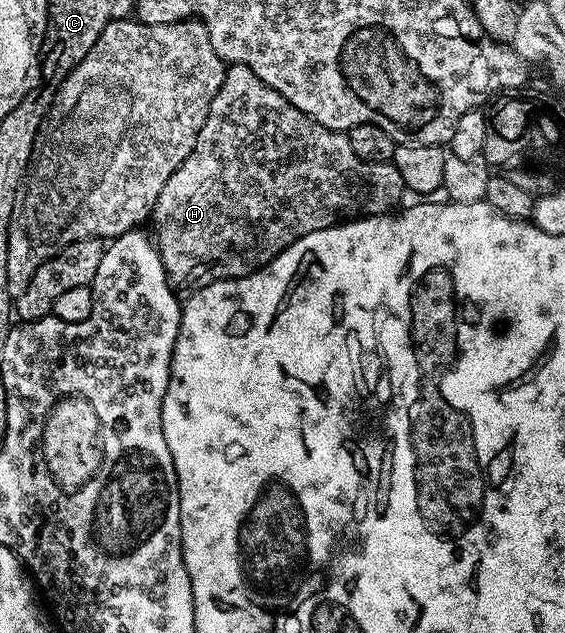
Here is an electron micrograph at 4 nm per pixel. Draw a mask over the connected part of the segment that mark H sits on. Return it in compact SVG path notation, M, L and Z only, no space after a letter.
M232 64L224 72L223 82L209 107L209 115L197 135L197 143L193 151L185 159L185 163L181 163L181 167L177 167L177 171L169 175L165 187L161 187L161 195L157 195L149 221L150 224L155 224L154 245L159 249L167 280L172 286L191 285L190 288L196 290L214 281L223 281L227 277L244 277L255 272L263 265L268 265L278 253L288 249L294 241L313 231L321 231L329 228L330 225L340 224L344 219L386 214L392 207L398 206L403 189L403 180L394 163L365 162L359 159L350 147L350 139L346 132L317 123L309 115L293 107L293 103L286 101L277 91L273 91L273 87L257 79L257 75L249 71L249 67Z

